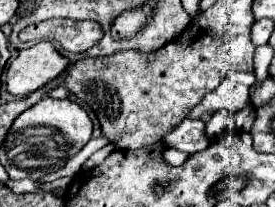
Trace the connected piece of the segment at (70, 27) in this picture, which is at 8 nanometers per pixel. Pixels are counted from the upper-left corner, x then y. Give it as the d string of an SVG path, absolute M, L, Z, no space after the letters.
M46 19L38 25L28 25L20 31L22 41L56 39L66 51L82 53L102 39L102 27L96 21L74 19Z

